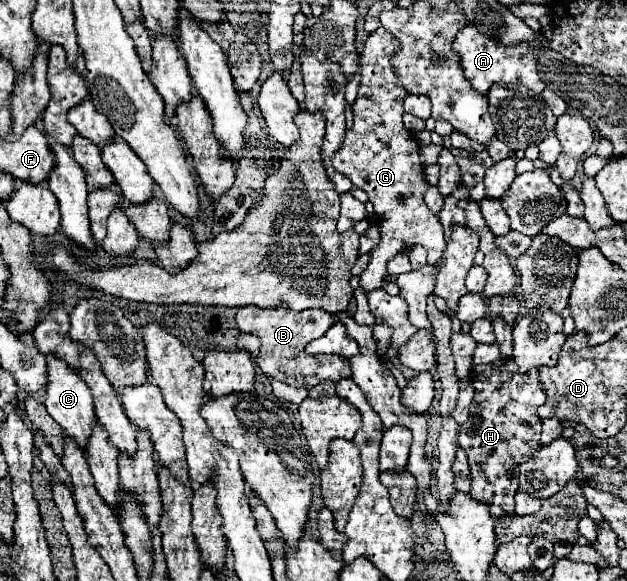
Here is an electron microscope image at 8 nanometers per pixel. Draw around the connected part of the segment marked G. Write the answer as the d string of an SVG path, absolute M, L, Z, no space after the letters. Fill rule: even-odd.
M379 27L367 38L367 42L365 42L365 50L363 50L363 56L361 56L361 82L359 82L359 96L357 96L357 102L355 102L355 106L353 106L353 128L347 132L347 136L345 136L345 140L343 140L343 146L341 146L339 152L335 152L335 156L333 156L333 166L337 168L337 172L345 174L345 176L347 176L347 178L357 186L357 188L361 188L361 190L369 196L369 202L373 204L375 214L377 214L377 218L379 218L381 242L373 248L373 252L371 252L371 262L369 262L367 270L359 276L359 286L361 286L363 290L367 290L367 292L383 288L383 282L387 282L387 262L389 262L389 260L391 260L399 250L407 250L407 248L411 248L413 244L421 244L421 246L429 252L429 264L435 264L435 262L443 256L443 250L445 250L445 238L443 238L443 228L441 228L441 224L439 224L439 218L433 216L431 210L423 204L423 192L425 192L429 186L427 186L427 182L425 182L423 164L421 164L421 160L419 160L419 142L417 141L417 138L411 138L411 132L409 132L409 130L405 128L405 124L403 124L403 100L405 100L407 92L403 90L403 84L399 82L399 78L397 78L397 74L395 74L395 70L393 70L393 64L391 64L391 58L397 54L399 49L400 44L397 39L383 27Z

